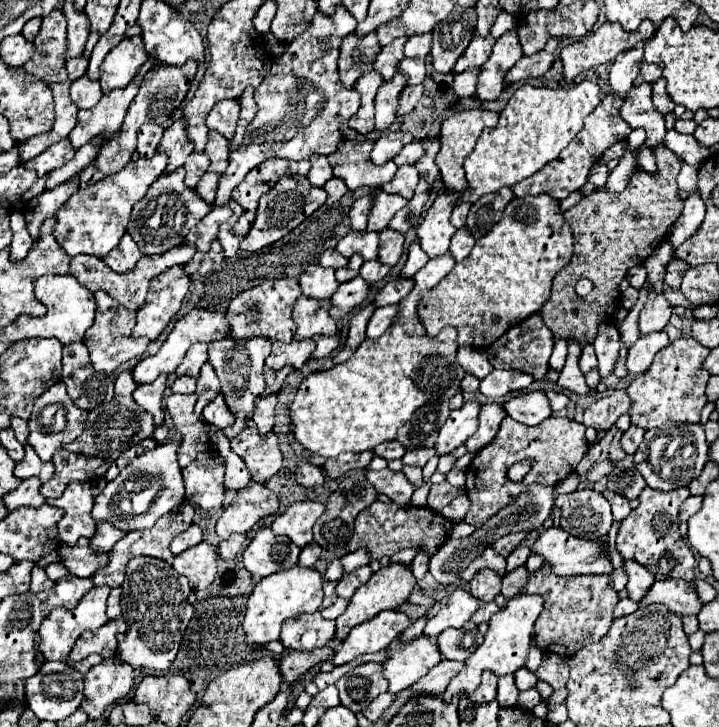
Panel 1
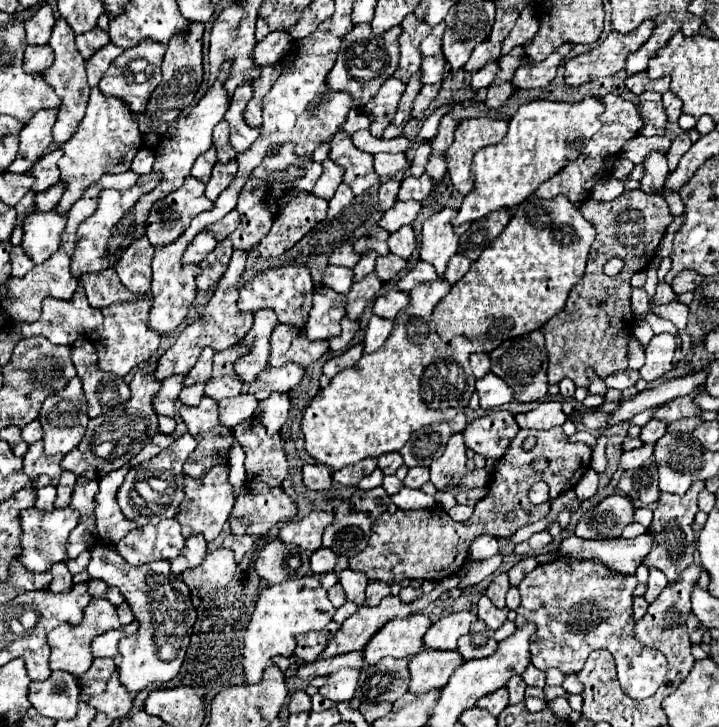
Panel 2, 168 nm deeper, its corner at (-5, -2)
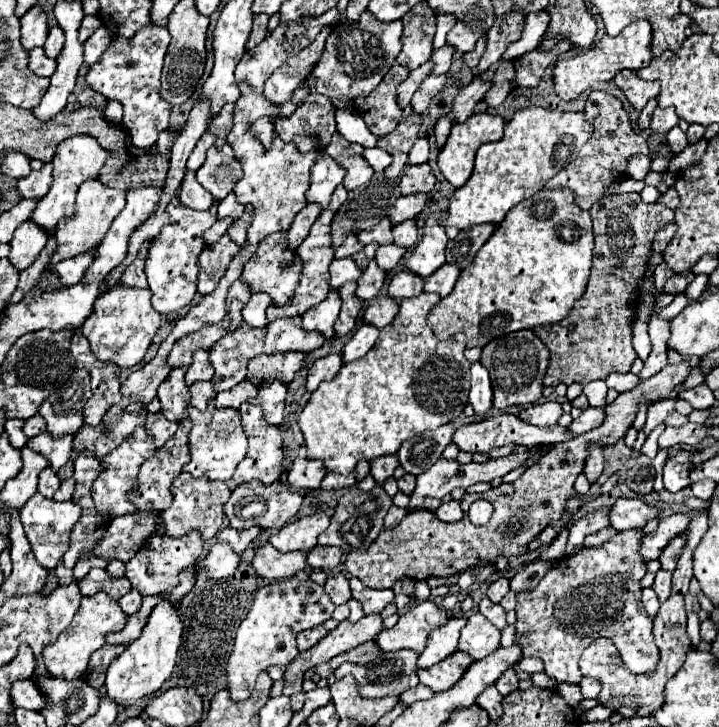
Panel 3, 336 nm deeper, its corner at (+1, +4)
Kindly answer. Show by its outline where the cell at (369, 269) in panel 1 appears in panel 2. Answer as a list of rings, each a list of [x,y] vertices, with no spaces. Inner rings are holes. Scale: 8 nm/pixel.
[[[388,254],[388,256],[378,256],[376,258],[376,276],[382,280],[382,282],[388,282],[392,278],[398,276],[398,272],[402,272],[406,266],[406,260],[394,256],[394,254]]]

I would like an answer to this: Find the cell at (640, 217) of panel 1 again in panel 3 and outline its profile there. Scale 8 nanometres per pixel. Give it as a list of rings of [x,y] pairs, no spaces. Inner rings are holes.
[[[612,194],[602,198],[590,208],[594,220],[594,258],[592,258],[592,274],[588,288],[580,300],[576,300],[570,314],[554,326],[538,326],[534,334],[548,346],[550,350],[550,364],[544,376],[544,386],[558,386],[572,382],[580,382],[582,386],[592,380],[606,380],[612,372],[630,372],[632,362],[636,360],[636,352],[632,348],[632,318],[636,314],[638,302],[638,280],[646,272],[646,264],[652,252],[654,236],[660,228],[674,222],[674,210],[654,202],[644,204],[640,194]]]

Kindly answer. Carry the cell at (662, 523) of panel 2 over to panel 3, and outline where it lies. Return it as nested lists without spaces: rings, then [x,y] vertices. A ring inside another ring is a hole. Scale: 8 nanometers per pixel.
[[[682,534],[682,536],[676,536],[666,548],[664,548],[664,552],[662,552],[662,556],[660,556],[660,562],[662,562],[662,570],[668,570],[668,572],[672,572],[674,568],[676,568],[676,560],[678,560],[678,556],[680,556],[680,552],[682,552],[682,546],[684,546],[684,542],[686,542],[686,534]]]

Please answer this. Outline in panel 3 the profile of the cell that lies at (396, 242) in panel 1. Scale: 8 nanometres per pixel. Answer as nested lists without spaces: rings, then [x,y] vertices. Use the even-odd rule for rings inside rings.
[[[406,220],[398,226],[394,226],[394,244],[404,246],[404,248],[412,248],[418,240],[418,228],[416,228],[416,220]]]

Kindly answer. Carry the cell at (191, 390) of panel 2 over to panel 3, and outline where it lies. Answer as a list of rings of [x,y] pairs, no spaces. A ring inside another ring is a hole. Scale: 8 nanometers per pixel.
[[[194,382],[190,386],[190,406],[198,408],[198,410],[206,410],[208,408],[208,402],[214,398],[214,386],[212,382]]]

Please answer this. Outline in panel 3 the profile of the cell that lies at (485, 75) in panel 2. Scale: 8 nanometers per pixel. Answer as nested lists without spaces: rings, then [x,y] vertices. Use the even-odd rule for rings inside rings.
[[[512,12],[508,16],[496,18],[494,26],[488,30],[488,46],[478,64],[478,72],[486,72],[492,64],[496,64],[506,52],[510,42],[516,42],[518,34],[522,34],[522,22],[526,16],[522,12]]]

